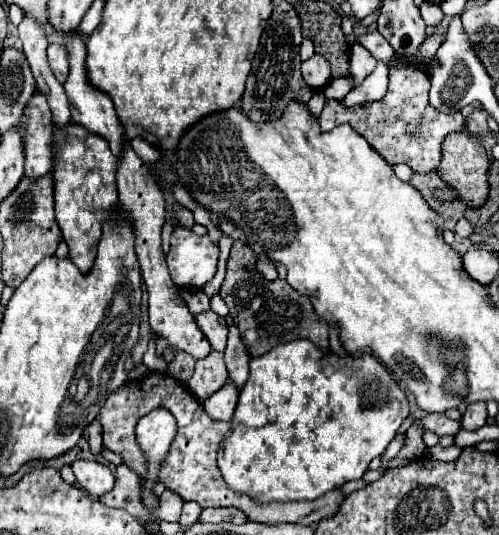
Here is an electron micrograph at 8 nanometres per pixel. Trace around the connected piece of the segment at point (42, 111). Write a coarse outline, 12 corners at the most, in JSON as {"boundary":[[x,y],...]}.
{"boundary":[[38,91],[28,103],[24,175],[50,173],[50,107]]}

